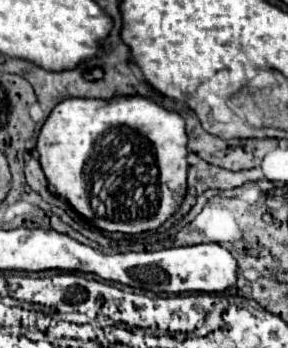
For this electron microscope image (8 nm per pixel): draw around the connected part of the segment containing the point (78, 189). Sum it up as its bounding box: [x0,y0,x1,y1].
[36,98,188,234]

